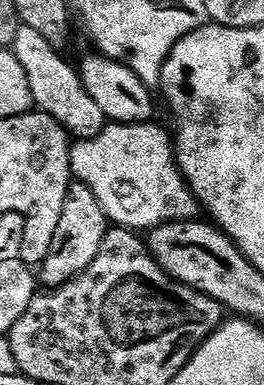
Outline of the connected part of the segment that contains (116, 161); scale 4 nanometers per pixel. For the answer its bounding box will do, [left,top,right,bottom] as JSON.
[72,122,198,230]

